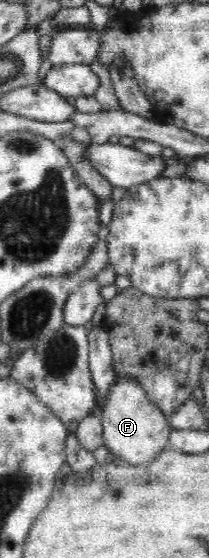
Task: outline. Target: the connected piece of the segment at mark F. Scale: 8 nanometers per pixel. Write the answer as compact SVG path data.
M119 378L108 389L106 399L100 405L99 418L103 425L103 445L123 463L132 465L152 461L166 447L171 425L162 410L149 399L145 388L135 379Z

